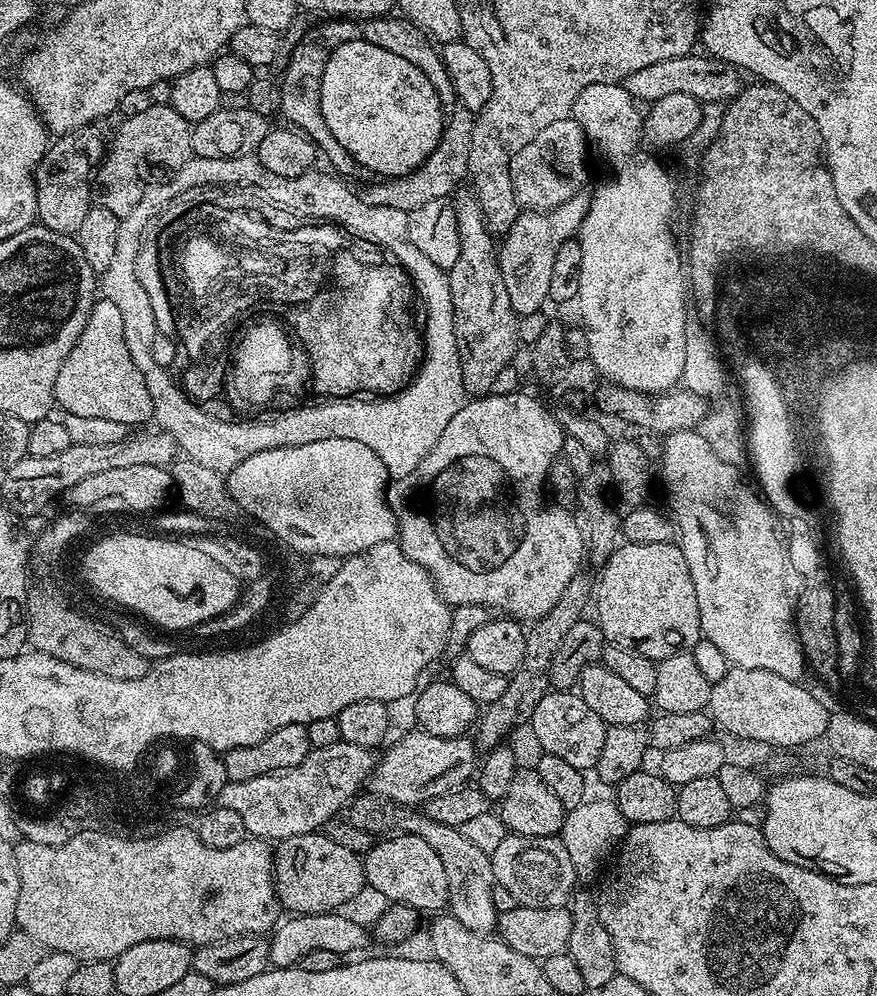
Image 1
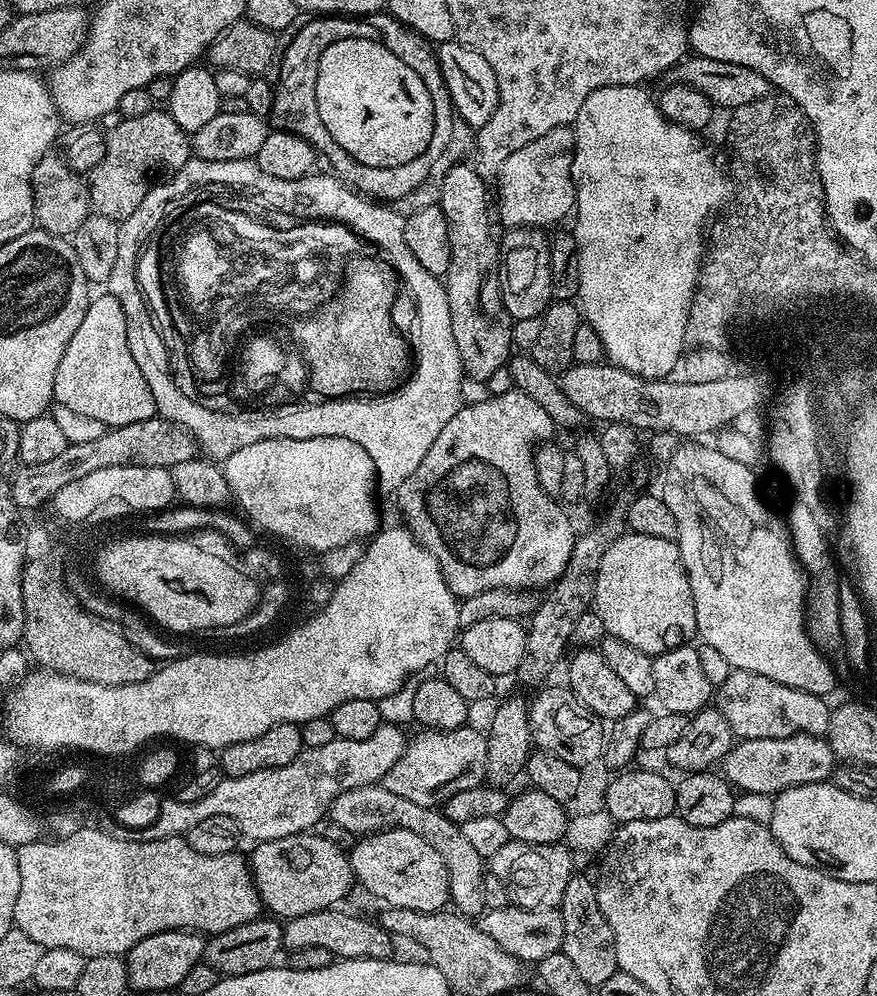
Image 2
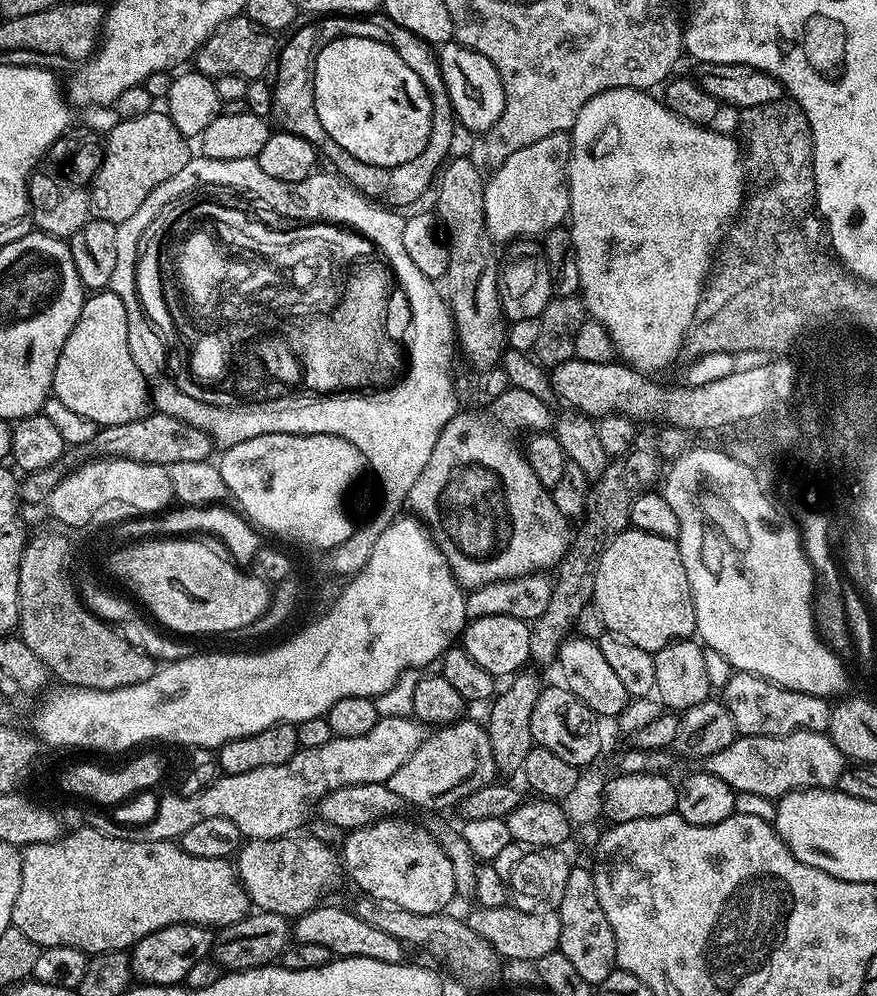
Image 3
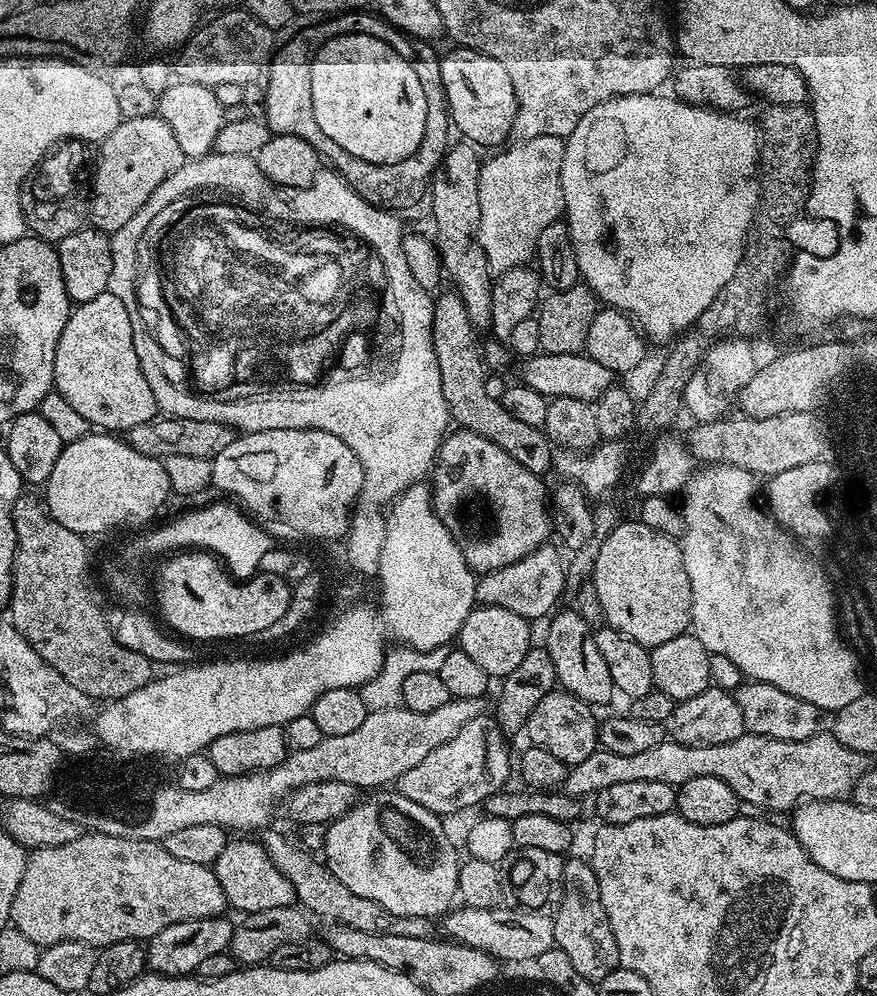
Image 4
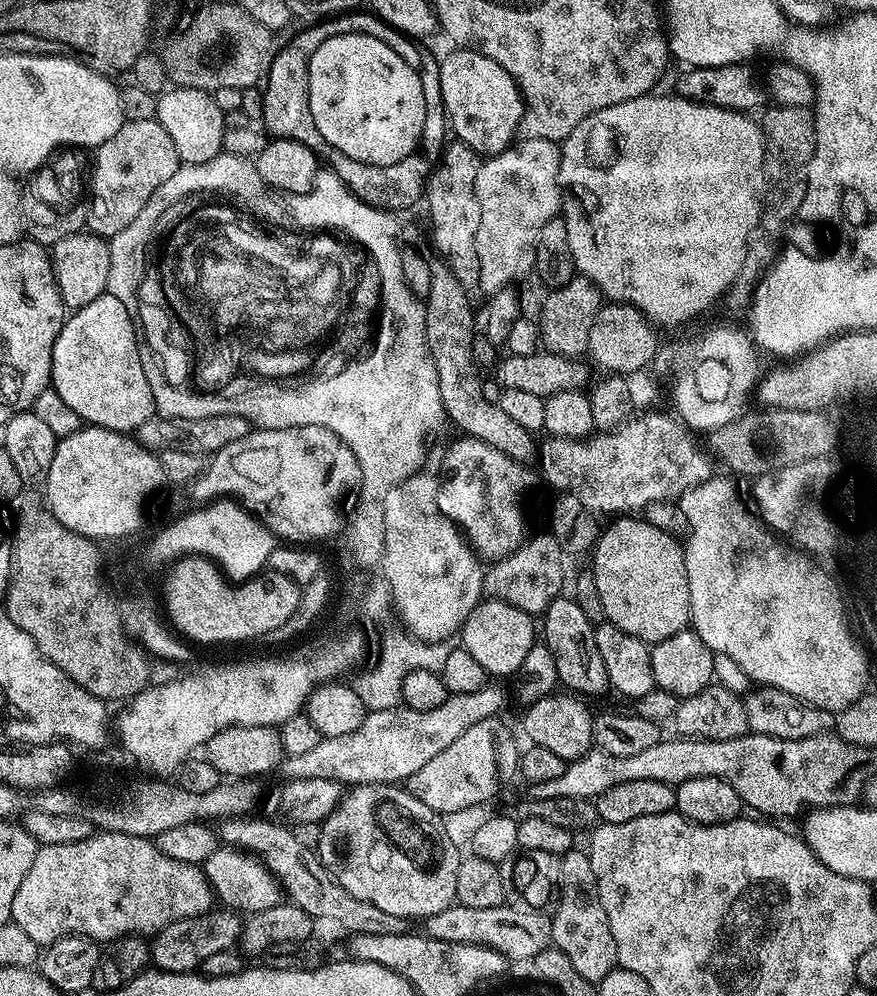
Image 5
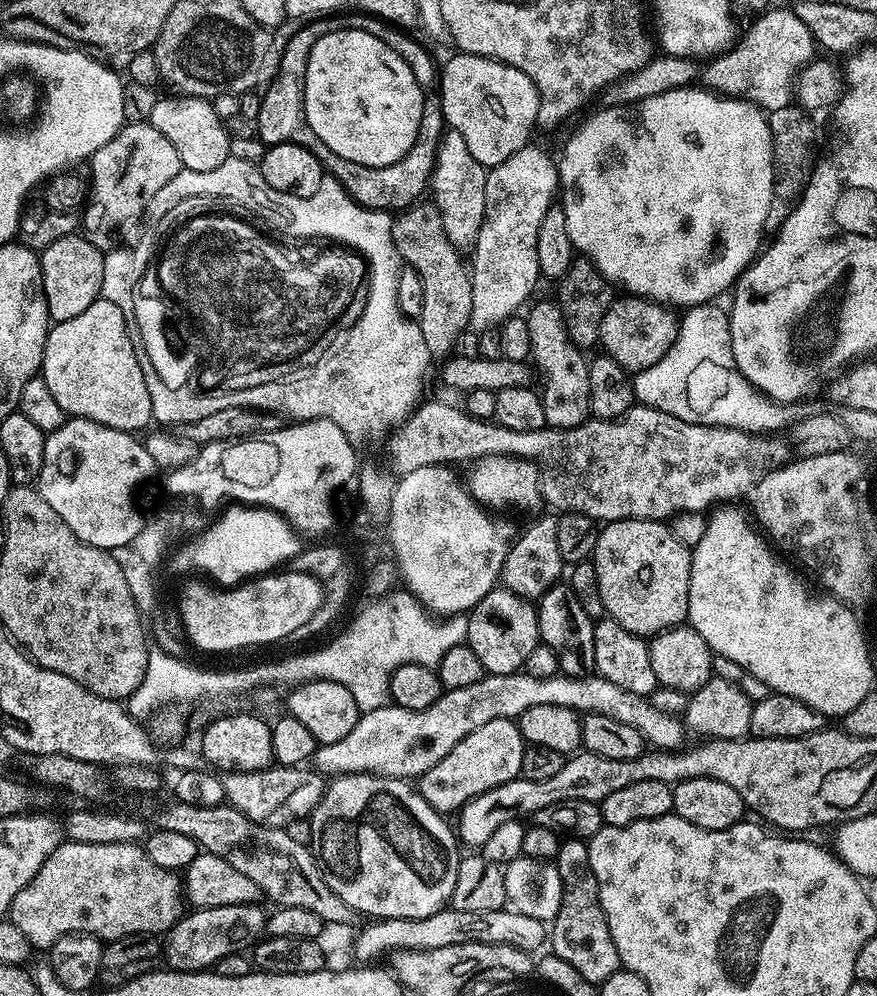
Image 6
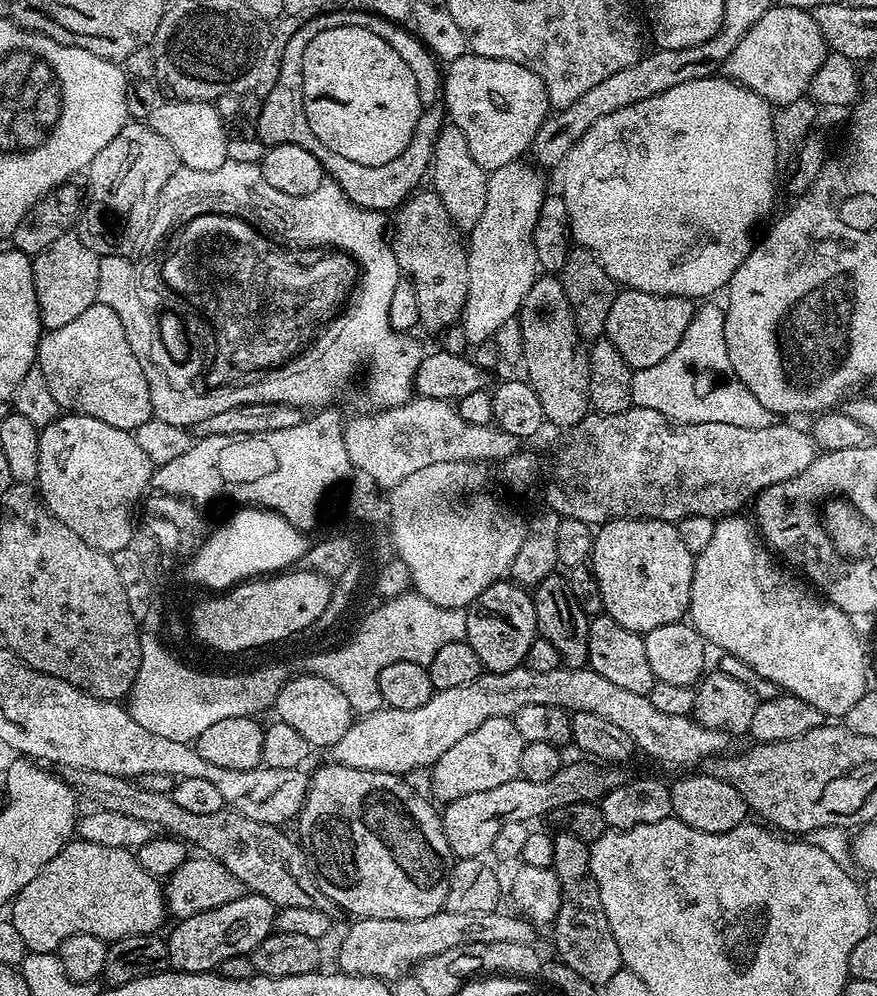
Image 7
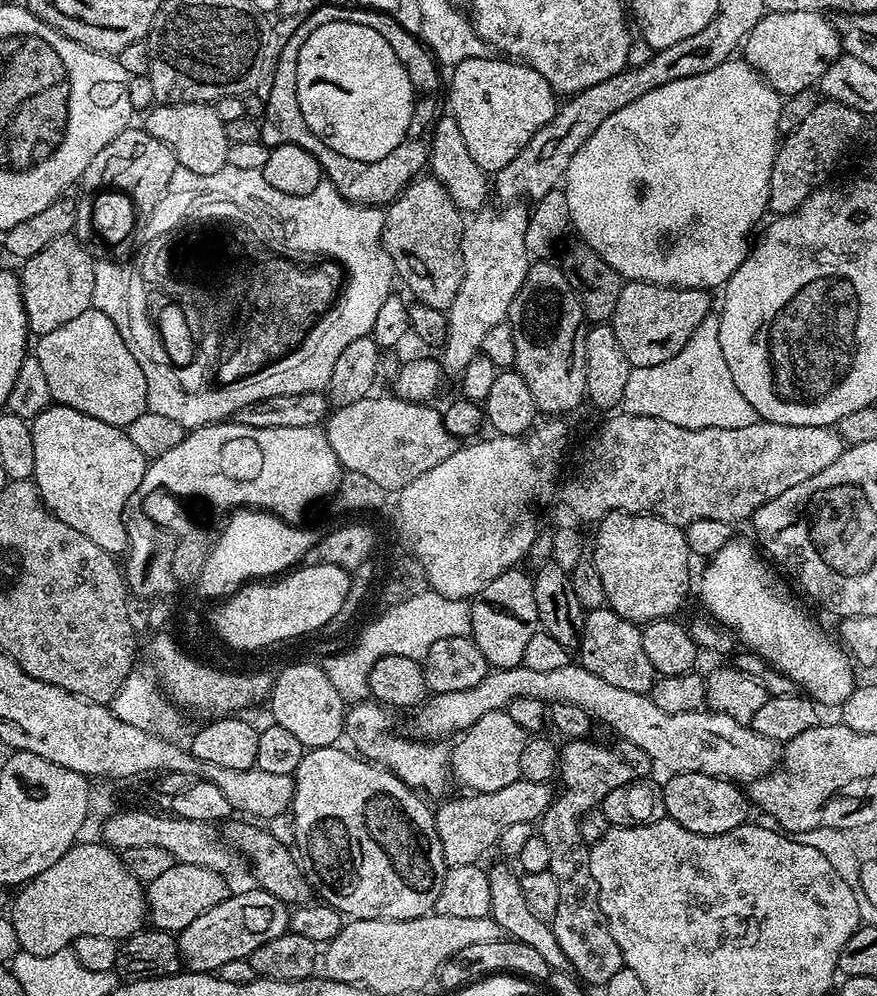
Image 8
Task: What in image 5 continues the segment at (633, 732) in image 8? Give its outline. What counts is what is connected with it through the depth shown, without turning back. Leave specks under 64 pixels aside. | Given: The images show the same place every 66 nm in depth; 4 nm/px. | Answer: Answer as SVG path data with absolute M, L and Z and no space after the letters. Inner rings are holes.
M489 682L482 690L474 690L470 694L449 695L442 706L435 710L410 710L403 706L368 712L362 726L354 730L354 734L338 734L338 738L323 737L318 746L314 746L299 758L287 757L282 765L285 777L298 778L330 778L337 780L342 786L357 784L396 784L407 781L414 770L426 766L430 758L442 754L454 738L458 738L470 726L477 722L491 720L501 715L504 708L504 692L499 683Z

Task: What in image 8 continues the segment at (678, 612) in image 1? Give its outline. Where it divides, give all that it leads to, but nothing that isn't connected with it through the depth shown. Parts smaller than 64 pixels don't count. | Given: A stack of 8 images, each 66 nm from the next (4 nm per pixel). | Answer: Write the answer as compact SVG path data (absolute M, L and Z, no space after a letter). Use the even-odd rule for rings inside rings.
M611 512L595 528L596 549L591 549L590 559L602 578L607 607L637 626L675 617L692 580L684 529L657 516L635 512Z

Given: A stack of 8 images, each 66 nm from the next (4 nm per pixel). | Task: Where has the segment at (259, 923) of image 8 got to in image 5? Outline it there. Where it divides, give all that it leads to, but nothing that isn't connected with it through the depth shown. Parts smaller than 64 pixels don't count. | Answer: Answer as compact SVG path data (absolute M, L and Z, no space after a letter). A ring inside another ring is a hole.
M209 910L201 916L179 920L155 933L150 940L151 963L162 972L195 973L206 958L218 954L218 950L236 948L242 931L241 917L232 910L216 911Z

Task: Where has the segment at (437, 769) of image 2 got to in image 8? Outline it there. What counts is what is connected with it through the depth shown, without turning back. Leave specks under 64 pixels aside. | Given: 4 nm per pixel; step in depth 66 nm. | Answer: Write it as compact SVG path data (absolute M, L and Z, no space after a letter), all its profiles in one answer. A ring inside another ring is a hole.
M506 710L482 714L467 732L459 733L460 740L450 748L450 776L461 784L461 789L473 792L493 792L510 786L510 782L520 779L518 761L522 759L522 746L526 734Z

